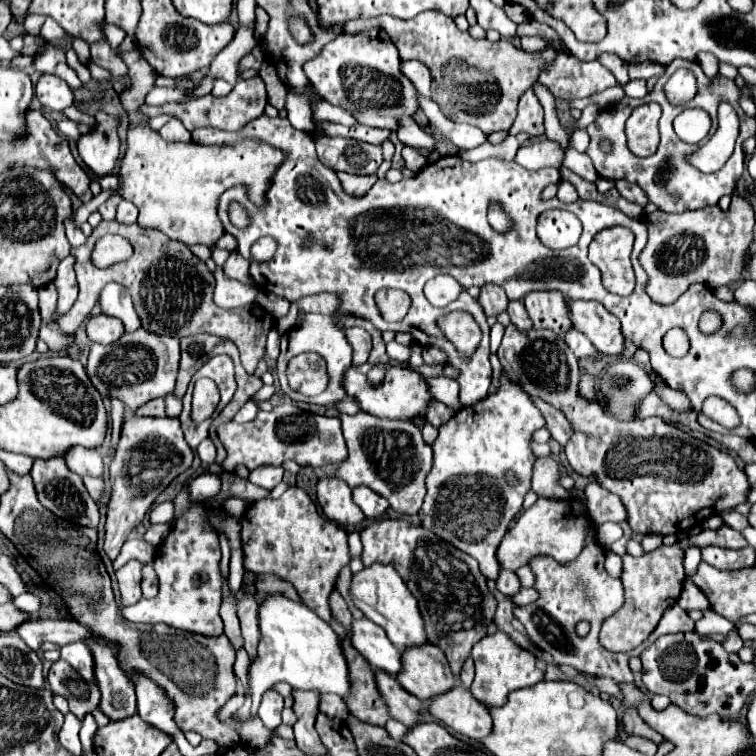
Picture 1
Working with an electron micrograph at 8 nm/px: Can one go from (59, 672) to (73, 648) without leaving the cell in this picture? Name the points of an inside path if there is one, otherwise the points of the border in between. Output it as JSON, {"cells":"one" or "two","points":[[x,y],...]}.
{"cells":"two","points":[[61,658],[65,659],[86,681],[95,680]]}

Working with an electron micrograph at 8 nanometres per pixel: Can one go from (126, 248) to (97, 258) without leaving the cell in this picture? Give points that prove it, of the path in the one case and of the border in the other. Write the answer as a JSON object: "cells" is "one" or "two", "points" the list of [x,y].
{"cells":"one","points":[[111,254]]}

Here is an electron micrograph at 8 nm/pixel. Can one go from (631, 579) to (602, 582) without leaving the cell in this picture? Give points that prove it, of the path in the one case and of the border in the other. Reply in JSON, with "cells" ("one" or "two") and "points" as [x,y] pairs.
{"cells":"two","points":[[619,579],[623,585],[624,604],[617,613],[605,618],[599,637]]}

